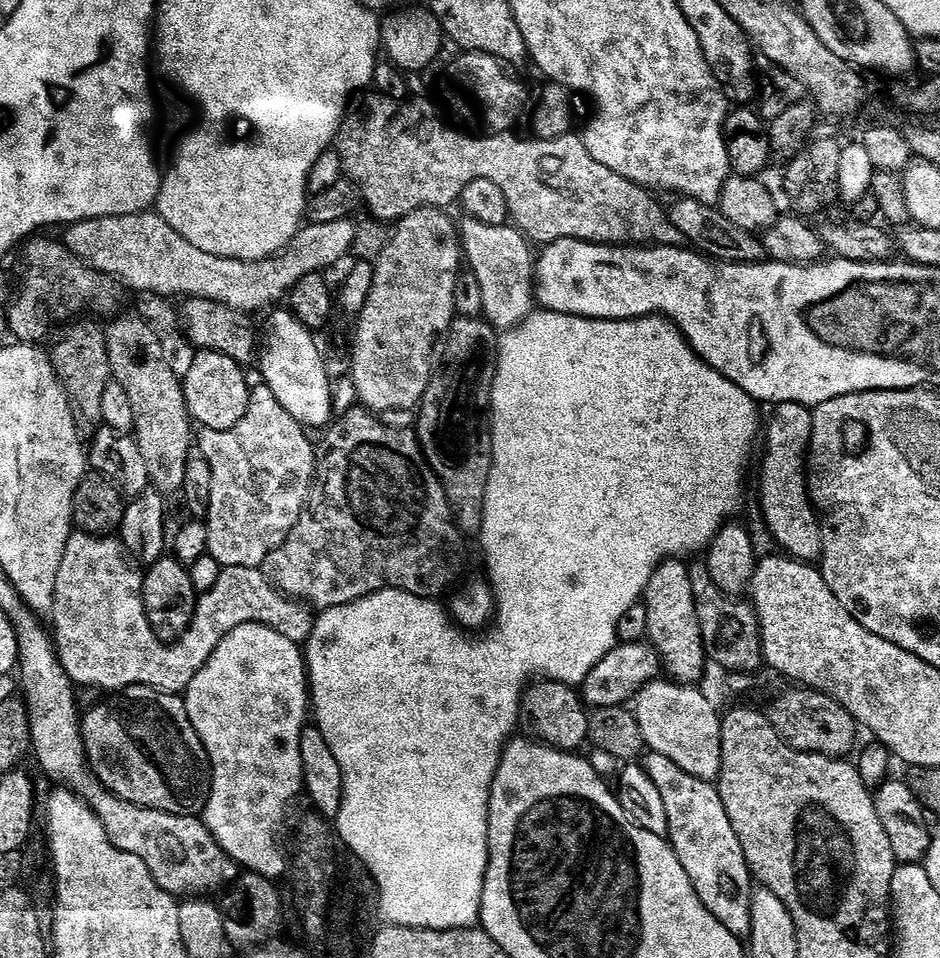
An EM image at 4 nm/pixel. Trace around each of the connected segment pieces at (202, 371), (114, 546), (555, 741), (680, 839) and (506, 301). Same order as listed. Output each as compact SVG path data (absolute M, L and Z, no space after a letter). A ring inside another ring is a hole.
M203 350L195 354L197 356L193 358L188 373L184 372L182 376L186 406L191 419L201 429L230 430L238 426L252 397L250 383L244 377L245 369L238 362L234 362L234 358L226 358L226 354Z
M79 530L73 531L71 538L68 539L68 545L62 554L62 566L58 569L58 582L54 586L54 602L50 609L50 617L52 616L50 628L54 633L54 643L58 658L66 670L66 674L72 679L73 685L81 686L80 684L85 684L88 688L120 688L116 690L132 690L139 686L141 689L154 688L157 692L180 694L190 686L194 674L198 674L198 670L202 670L206 666L210 654L216 649L218 642L222 642L222 638L226 638L226 634L230 634L230 630L234 630L243 624L265 624L268 628L278 630L278 634L290 638L292 644L300 646L308 641L316 625L317 613L314 611L312 605L295 598L287 600L284 593L277 589L276 585L264 575L260 568L224 568L221 576L218 578L217 585L208 593L199 597L196 605L196 616L192 619L192 625L189 626L187 632L175 642L165 642L156 637L156 631L152 629L148 621L148 615L144 609L144 582L141 573L139 571L136 573L124 561L124 558L126 559L125 547L119 539L99 538L97 535L87 535Z
M536 682L525 691L520 701L518 728L527 739L556 749L557 752L575 753L589 743L588 718L590 712L581 693L567 684Z
M649 751L643 757L642 767L650 780L662 794L666 816L669 819L667 841L671 844L682 870L690 878L702 906L730 930L730 934L741 938L751 933L750 902L754 891L752 872L742 854L738 834L730 826L726 806L722 806L720 789L711 780L694 778L686 774L678 762L670 762L666 754Z
M471 218L458 224L462 256L482 290L483 315L497 330L517 328L534 311L534 252L525 235L512 226L486 226Z

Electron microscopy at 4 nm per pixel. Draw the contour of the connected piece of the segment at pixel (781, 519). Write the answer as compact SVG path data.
M777 404L772 421L767 421L768 451L760 472L760 512L773 541L785 548L791 559L819 561L822 550L820 518L808 490L808 450L812 447L812 413L807 404Z

